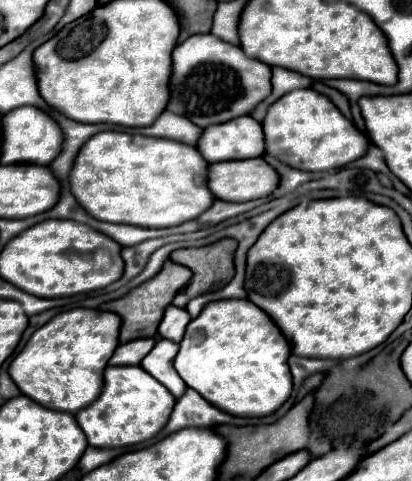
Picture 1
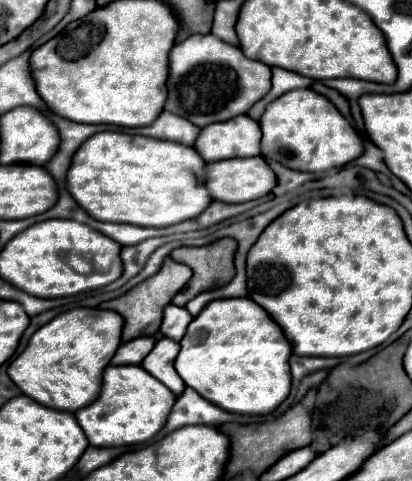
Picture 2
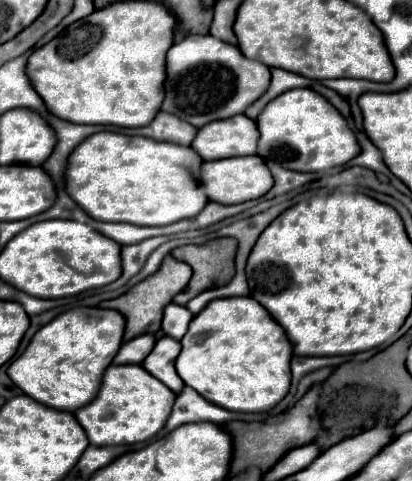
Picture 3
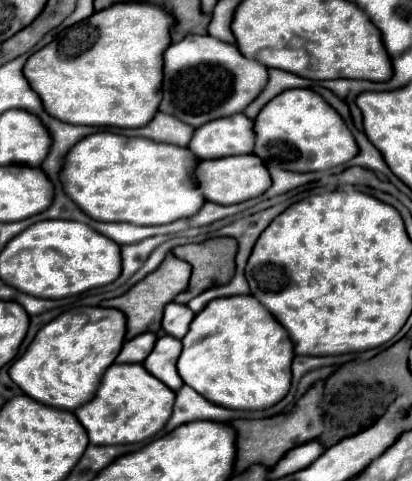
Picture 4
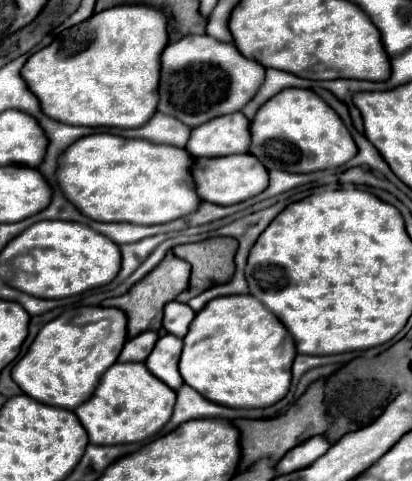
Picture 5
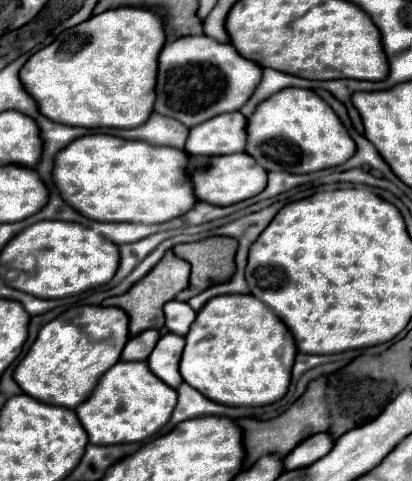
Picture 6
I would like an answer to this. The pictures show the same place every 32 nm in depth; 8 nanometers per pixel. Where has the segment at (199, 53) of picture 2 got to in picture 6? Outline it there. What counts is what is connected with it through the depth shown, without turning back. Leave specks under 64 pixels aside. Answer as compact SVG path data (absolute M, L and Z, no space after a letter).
M184 36L162 48L158 58L158 84L154 110L194 128L214 116L240 110L260 84L262 68L242 58L232 44L222 44L210 36Z

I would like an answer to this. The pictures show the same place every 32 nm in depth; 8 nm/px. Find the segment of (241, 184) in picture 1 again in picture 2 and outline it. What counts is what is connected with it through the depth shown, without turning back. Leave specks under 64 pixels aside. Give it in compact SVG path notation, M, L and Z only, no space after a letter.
M262 156L232 158L232 160L220 160L220 162L206 164L206 188L212 200L218 200L218 202L238 204L238 202L264 198L272 192L274 186L276 186L276 174L272 172L272 168L266 164Z

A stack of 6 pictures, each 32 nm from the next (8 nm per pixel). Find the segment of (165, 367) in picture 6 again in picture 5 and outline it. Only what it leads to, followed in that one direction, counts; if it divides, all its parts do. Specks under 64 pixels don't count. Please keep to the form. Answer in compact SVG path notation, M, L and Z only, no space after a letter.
M164 334L152 354L148 356L148 360L144 362L146 368L156 376L160 378L164 384L168 384L172 390L178 390L184 380L178 372L178 360L180 360L180 352L182 352L182 340L172 336L172 334Z

